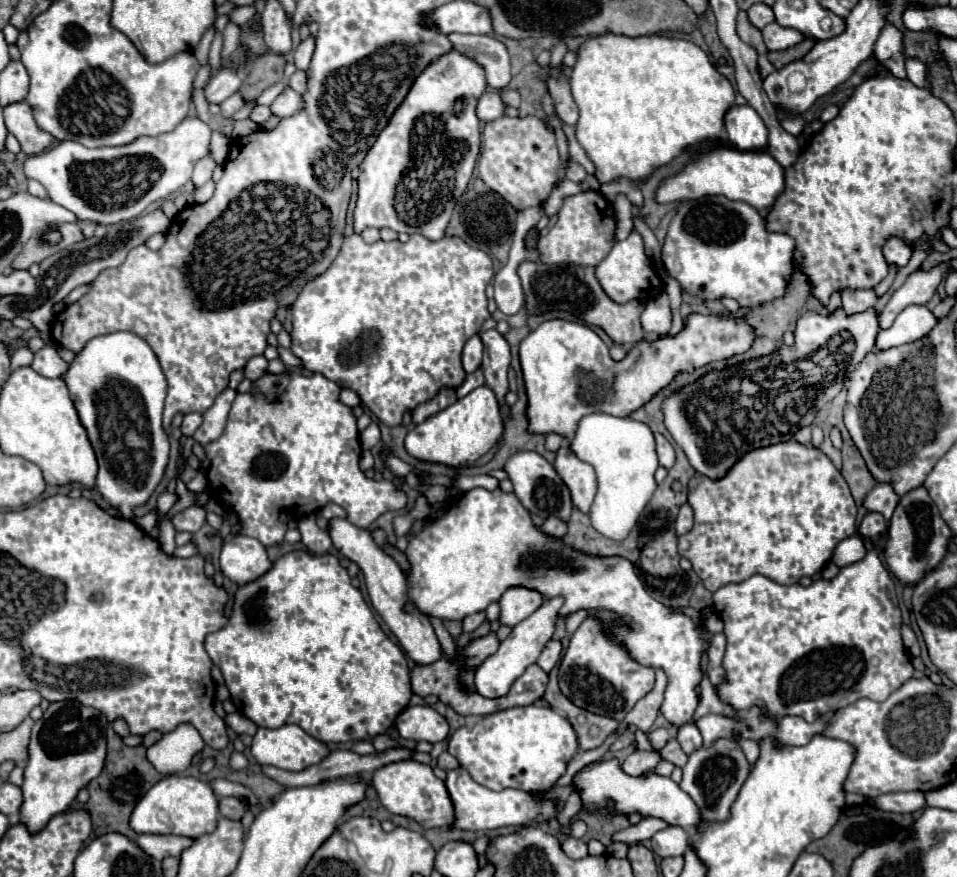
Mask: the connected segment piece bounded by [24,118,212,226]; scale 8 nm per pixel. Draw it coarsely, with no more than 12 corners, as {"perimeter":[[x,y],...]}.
{"perimeter":[[210,126],[132,144],[64,140],[24,174],[80,222],[112,226],[178,192]]}

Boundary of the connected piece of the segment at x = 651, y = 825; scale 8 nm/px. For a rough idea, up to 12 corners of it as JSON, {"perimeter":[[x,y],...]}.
{"perimeter":[[644,818],[636,826],[614,832],[612,842],[636,844],[652,838],[668,824]]}

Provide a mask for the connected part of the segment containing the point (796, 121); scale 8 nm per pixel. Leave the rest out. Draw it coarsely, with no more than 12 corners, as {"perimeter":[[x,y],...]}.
{"perimeter":[[786,118],[784,130],[798,136],[804,128],[802,118]]}

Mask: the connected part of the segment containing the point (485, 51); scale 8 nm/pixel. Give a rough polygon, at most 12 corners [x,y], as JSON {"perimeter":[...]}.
{"perimeter":[[448,34],[454,50],[476,60],[488,86],[510,82],[510,56],[492,36]]}

